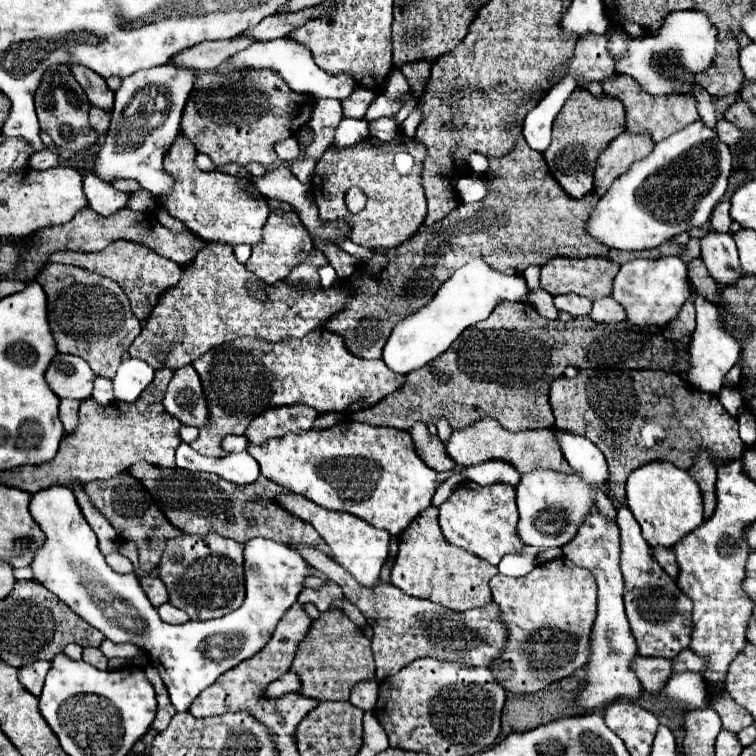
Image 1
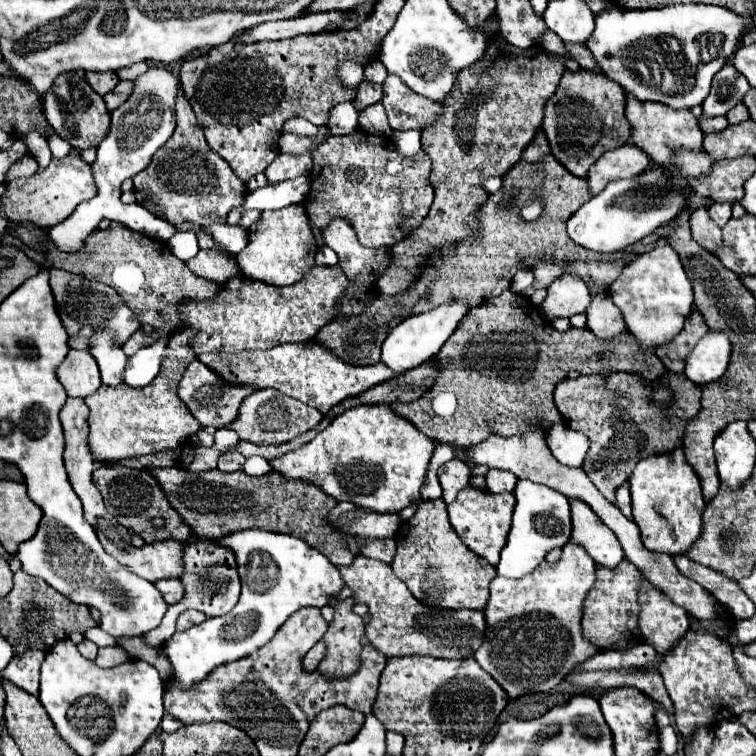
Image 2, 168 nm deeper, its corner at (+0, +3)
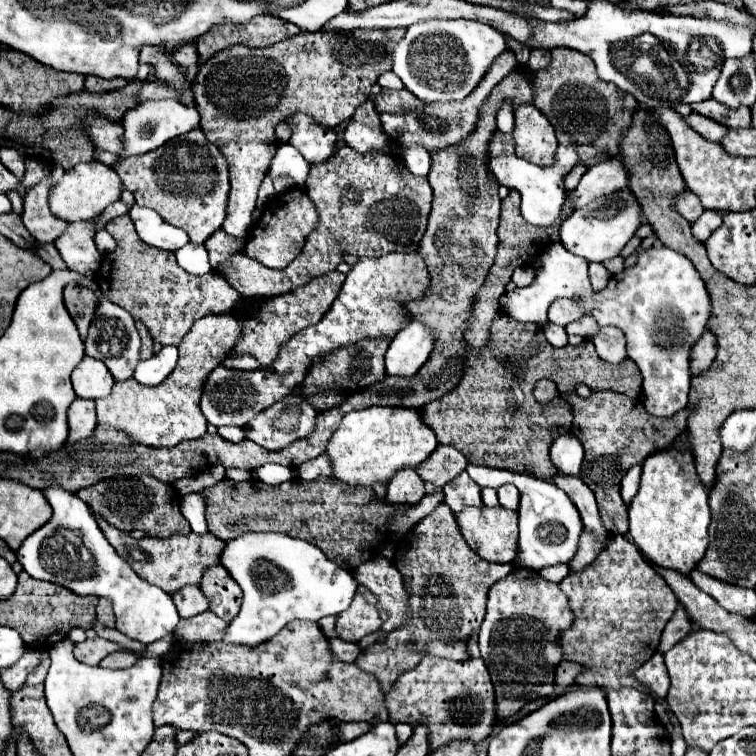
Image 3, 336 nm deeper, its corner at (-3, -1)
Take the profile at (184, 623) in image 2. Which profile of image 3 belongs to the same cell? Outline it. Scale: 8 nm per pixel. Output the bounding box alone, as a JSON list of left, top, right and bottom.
[174,611,228,643]

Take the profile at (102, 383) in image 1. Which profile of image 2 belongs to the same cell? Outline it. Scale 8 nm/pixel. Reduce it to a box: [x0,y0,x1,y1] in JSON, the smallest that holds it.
[91,333,127,387]

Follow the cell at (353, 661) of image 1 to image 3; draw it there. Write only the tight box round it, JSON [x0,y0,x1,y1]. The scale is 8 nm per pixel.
[336,593,382,643]

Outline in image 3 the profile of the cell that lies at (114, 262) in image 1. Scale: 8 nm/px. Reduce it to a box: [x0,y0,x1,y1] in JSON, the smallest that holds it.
[98,215,240,345]

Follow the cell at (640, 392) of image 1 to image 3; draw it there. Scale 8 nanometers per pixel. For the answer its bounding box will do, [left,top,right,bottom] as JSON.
[568,391,690,535]

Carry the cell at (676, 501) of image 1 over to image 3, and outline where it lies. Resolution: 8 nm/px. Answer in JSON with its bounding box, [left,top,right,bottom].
[628,433,710,575]

